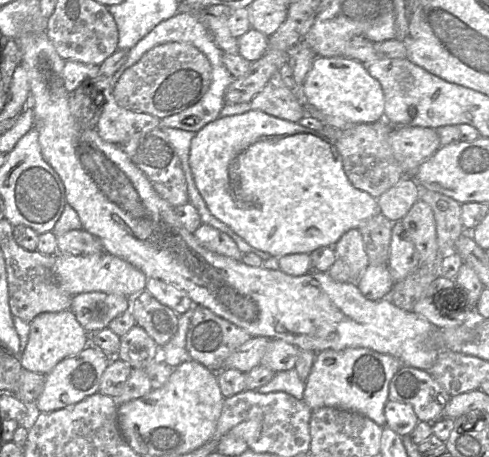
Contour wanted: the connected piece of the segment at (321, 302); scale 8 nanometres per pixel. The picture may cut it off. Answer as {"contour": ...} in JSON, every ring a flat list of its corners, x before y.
{"contour":[[46,33,21,35,17,41,21,55,21,66,23,66,28,74,30,84,30,97,28,98,28,107,32,108,34,114,34,125,39,134,39,144,41,153,44,160,54,169,54,171,61,178,65,187,66,202,78,214,82,229,96,237,103,250,111,255,117,256,126,262,132,264,134,267,142,271,147,278,156,278,168,284,171,284,181,290,184,290,190,299,193,301,194,306,203,306,211,310,216,315,230,321,231,323,246,330,251,337,265,336,269,339,282,339,286,342,293,344,301,350,309,350,313,352,321,352,326,349,344,350,347,348,368,348,375,350,382,354,392,355,398,358,403,365,416,367,422,370,429,370,435,363,441,348,433,342,433,332,440,329,432,325,424,317,414,313,413,311,403,310,395,306,389,298,384,298,377,301,372,301,365,298,358,289,356,282,336,282,327,272,320,272,311,270,301,276,291,276,280,269,271,270,264,267,252,267,244,264,241,260,236,260,224,255,220,255,209,251,203,247,196,239,195,235,183,227,172,207,166,200,164,200,153,188,149,179,145,174,130,160,128,155,124,152,121,145,116,145,104,141,98,134,96,129,86,130,82,129,69,108,69,92,66,90,63,79,63,68,65,60,63,60,56,49,54,48,51,40,47,37]]}

